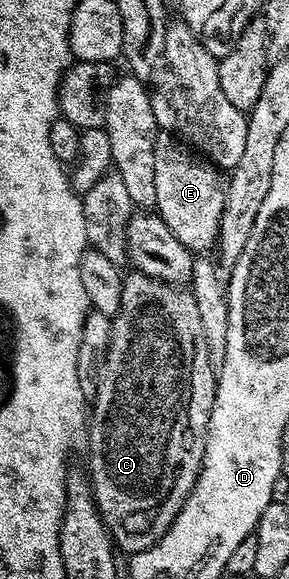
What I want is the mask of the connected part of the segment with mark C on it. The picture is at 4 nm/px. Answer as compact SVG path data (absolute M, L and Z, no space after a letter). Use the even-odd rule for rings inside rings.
M132 270L123 277L121 286L121 306L116 316L111 317L111 336L109 338L108 352L104 362L99 367L96 382L96 399L90 404L90 419L86 424L86 441L88 440L88 468L87 475L93 490L93 500L100 512L103 523L109 530L113 543L120 549L133 556L142 550L150 549L157 544L173 524L173 518L180 514L186 498L194 490L196 479L200 477L206 438L208 437L208 423L216 397L217 371L210 366L209 355L206 350L205 332L202 330L201 315L198 305L191 291L187 287L167 284L165 281L155 280L154 277L144 276L137 270Z

